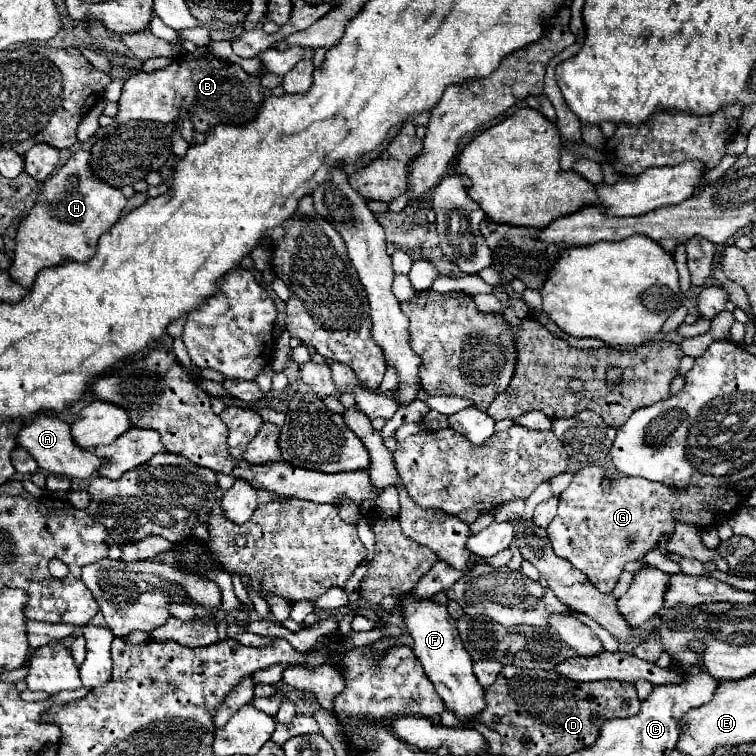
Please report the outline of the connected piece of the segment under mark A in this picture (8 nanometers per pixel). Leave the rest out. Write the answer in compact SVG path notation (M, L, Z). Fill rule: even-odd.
M40 414L36 416L30 424L26 424L18 434L16 434L18 446L24 448L42 470L56 474L56 476L66 476L66 478L90 478L92 474L96 474L102 466L102 460L90 452L90 450L82 450L80 446L74 444L72 436L70 436L70 426L62 420L58 420L56 416L46 416Z

